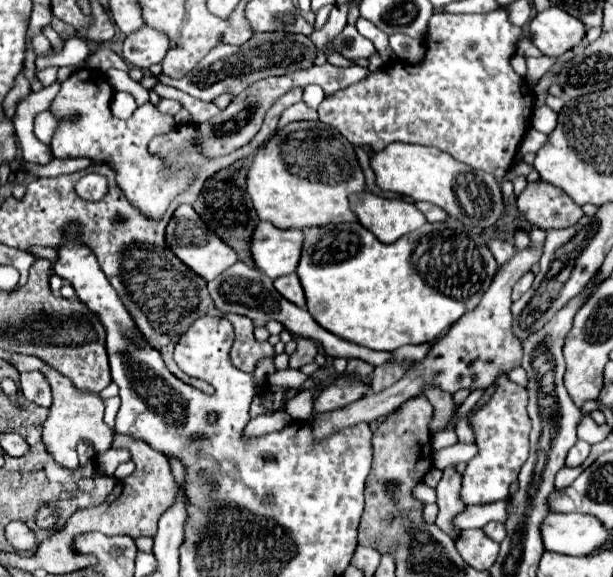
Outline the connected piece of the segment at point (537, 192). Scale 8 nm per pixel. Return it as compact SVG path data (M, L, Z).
M533 182L517 198L519 212L543 230L569 228L583 218L581 206L577 206L561 188L549 186L549 182Z

